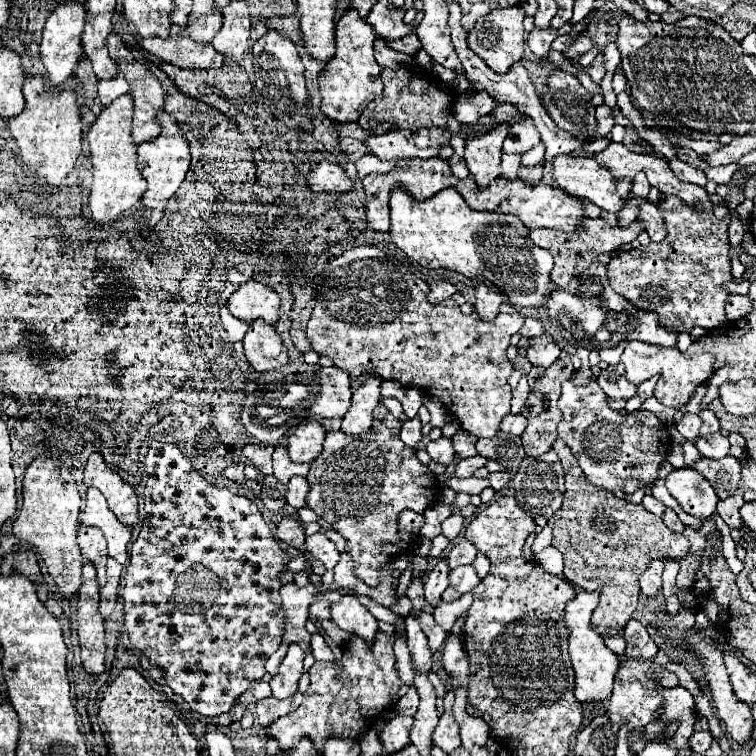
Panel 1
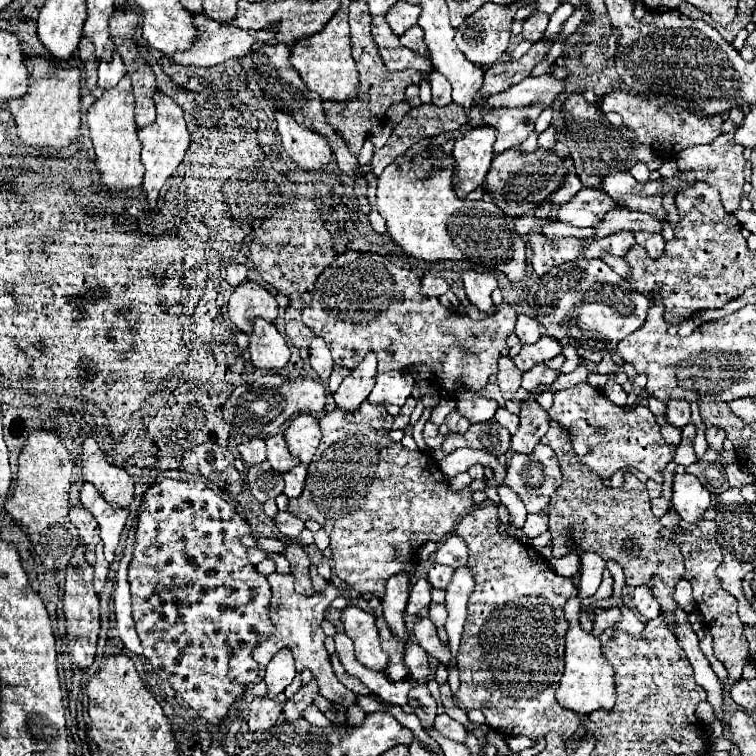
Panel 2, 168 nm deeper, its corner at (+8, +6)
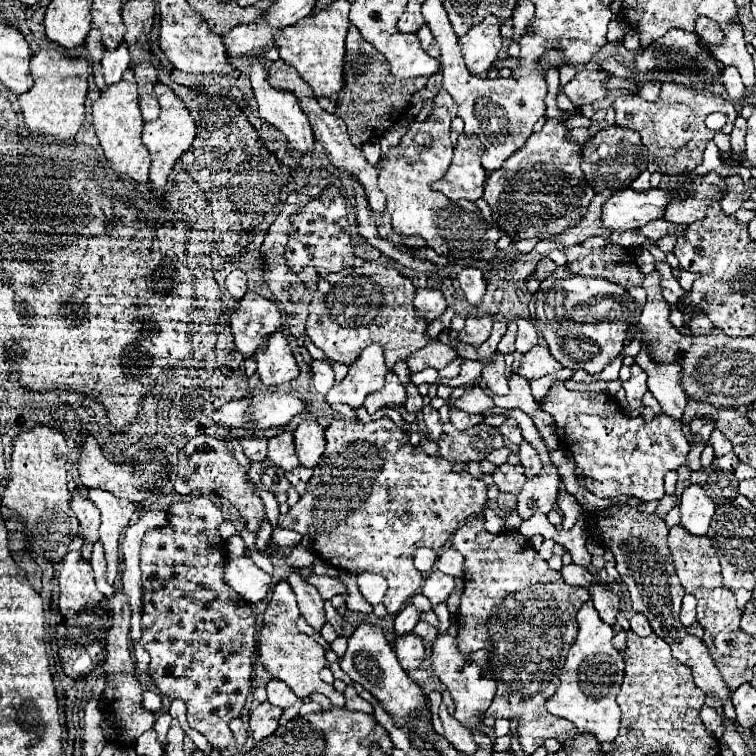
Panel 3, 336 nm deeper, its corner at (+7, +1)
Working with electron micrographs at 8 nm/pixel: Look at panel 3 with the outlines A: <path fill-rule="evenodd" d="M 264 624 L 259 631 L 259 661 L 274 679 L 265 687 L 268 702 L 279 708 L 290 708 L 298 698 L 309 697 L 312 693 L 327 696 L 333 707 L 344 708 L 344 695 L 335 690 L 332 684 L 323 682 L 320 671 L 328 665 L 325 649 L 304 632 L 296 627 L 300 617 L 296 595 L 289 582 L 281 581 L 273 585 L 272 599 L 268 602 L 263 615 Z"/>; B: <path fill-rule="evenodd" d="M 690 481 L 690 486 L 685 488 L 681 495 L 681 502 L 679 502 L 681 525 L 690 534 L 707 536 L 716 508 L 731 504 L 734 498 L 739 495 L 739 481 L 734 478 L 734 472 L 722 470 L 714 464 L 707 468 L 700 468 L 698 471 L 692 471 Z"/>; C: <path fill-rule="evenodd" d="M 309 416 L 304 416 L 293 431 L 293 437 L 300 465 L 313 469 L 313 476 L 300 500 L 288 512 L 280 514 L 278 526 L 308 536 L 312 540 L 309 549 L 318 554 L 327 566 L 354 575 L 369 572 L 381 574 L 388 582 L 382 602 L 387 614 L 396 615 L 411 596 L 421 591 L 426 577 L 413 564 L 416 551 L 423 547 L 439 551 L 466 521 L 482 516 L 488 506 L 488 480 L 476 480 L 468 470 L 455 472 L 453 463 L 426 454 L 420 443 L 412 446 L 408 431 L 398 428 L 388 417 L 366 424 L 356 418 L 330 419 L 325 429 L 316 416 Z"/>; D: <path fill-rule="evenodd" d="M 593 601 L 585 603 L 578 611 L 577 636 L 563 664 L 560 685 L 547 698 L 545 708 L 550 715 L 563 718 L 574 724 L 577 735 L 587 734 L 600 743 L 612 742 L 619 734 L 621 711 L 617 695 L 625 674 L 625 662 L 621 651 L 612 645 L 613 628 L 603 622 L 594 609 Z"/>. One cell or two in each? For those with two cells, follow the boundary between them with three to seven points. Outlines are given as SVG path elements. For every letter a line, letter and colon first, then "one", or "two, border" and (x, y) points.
A: two, border (274, 679), (280, 679), (298, 697)
B: two, border (691, 483), (697, 484), (716, 507)
C: two, border (325, 429), (325, 447), (313, 469)
D: one

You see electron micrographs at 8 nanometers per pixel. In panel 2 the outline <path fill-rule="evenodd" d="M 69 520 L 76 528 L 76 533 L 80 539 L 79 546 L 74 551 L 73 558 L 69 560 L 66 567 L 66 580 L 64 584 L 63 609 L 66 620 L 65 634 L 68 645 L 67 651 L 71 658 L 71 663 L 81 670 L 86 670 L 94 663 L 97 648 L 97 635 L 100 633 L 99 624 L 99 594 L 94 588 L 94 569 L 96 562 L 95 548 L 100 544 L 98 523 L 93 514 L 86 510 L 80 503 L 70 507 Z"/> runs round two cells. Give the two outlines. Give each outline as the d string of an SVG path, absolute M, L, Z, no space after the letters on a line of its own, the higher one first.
M80 503L70 507L69 520L76 528L76 533L80 539L80 544L85 546L85 557L87 563L91 566L95 566L96 553L95 548L100 544L100 536L98 530L98 523L93 514L86 510Z
M79 544L74 551L73 558L69 560L66 567L66 580L64 584L63 594L63 609L64 618L66 620L65 634L68 645L67 651L71 658L71 663L81 670L86 670L94 663L94 657L97 648L97 635L100 633L99 624L99 594L95 592L94 588L94 569L93 566L87 563L86 548Z

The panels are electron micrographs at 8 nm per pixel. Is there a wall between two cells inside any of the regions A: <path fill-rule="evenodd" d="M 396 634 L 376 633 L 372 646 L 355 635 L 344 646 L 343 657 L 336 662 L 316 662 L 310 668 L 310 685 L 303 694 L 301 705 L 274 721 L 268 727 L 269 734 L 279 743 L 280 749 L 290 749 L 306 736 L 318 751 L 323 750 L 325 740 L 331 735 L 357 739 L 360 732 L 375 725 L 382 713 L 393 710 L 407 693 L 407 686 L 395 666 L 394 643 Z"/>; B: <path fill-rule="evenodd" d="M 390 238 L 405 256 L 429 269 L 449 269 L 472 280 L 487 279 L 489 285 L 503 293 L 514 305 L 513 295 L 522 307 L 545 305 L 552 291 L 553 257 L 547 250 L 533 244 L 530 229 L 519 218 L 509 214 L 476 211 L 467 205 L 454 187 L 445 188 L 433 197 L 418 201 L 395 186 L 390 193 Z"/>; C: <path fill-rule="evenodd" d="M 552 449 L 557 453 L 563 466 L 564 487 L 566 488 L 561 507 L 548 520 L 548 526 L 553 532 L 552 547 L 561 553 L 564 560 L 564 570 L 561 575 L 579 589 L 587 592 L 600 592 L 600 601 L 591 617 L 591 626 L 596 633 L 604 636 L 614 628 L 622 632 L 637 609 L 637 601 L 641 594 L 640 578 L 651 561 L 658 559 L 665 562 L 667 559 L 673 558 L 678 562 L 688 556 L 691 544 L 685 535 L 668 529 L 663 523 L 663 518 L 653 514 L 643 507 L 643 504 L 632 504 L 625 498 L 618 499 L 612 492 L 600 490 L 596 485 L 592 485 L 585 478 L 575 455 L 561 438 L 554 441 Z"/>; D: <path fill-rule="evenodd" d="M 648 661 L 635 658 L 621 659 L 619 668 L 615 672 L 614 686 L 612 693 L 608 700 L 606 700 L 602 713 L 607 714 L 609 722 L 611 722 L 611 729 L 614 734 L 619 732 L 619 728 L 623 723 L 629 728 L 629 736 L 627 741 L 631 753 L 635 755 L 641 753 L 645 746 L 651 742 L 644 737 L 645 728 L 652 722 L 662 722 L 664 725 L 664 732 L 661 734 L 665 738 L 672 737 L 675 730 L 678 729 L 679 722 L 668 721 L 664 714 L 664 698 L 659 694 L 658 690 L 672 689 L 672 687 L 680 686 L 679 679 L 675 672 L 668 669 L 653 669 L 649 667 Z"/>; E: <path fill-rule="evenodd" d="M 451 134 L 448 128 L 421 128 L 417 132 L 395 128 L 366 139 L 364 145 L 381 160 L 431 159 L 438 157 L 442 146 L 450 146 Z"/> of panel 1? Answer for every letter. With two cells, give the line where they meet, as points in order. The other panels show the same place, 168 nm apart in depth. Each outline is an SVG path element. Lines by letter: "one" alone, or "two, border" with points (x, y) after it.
A: one
B: one
C: one
D: one
E: one

